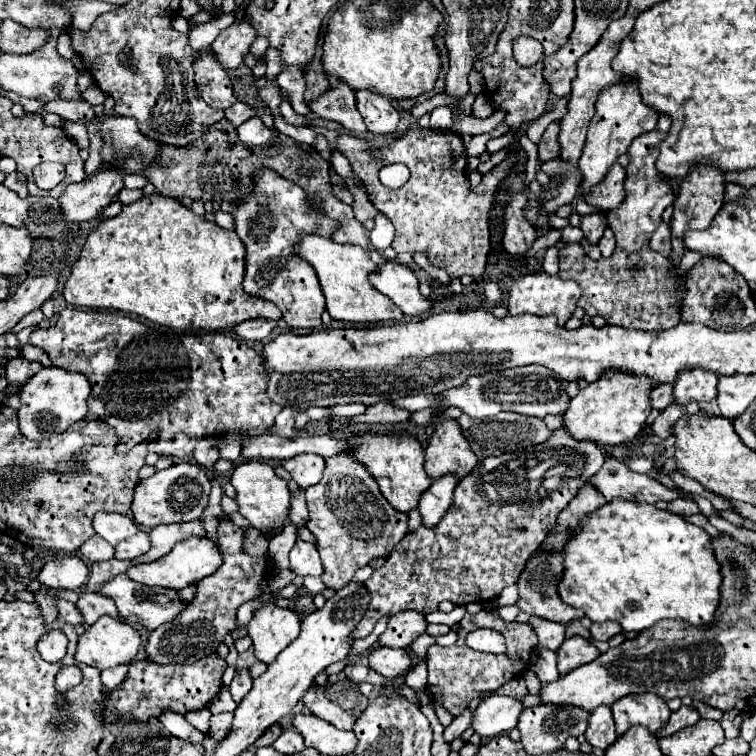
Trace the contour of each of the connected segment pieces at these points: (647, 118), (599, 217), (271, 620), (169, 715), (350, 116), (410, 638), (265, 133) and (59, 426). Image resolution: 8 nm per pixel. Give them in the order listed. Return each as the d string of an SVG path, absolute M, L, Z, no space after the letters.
M614 84L606 90L602 90L596 100L594 118L588 124L588 134L586 134L586 142L584 142L580 164L578 164L578 168L582 172L582 180L580 180L578 188L590 190L598 180L602 180L602 176L618 160L618 156L628 152L632 140L644 132L650 132L656 126L658 116L660 116L658 112L654 112L652 108L648 108L642 102L638 90L636 90L636 84L630 84L630 86Z
M604 212L582 216L580 228L582 228L582 232L584 232L584 238L586 238L590 244L596 244L596 242L602 238L604 230L606 230L606 218L604 218Z
M276 604L254 610L254 616L248 624L248 636L254 642L254 654L266 664L270 664L298 634L300 618L296 612Z
M166 712L166 714L162 716L162 724L164 724L174 736L178 736L178 738L182 738L182 740L186 740L186 742L192 742L192 744L202 744L204 738L206 738L204 732L196 730L184 716L174 714L174 712Z
M342 82L328 90L324 96L320 96L318 100L314 100L310 108L326 120L340 122L348 132L366 132L366 124L356 108L356 96Z
M398 612L398 616L392 616L388 620L386 632L380 636L382 646L392 648L406 648L412 644L420 634L426 632L426 614L422 612Z
M254 116L254 118L246 120L244 124L240 124L236 128L236 132L238 132L238 138L242 140L242 144L246 144L248 148L266 144L270 138L276 136L276 132L270 130L270 128L266 128L258 116Z
M44 366L18 392L20 432L30 440L46 440L52 434L64 432L76 420L86 418L86 414L88 414L86 400L90 396L90 390L92 390L92 386L84 374L68 372L68 370L58 368L58 366Z

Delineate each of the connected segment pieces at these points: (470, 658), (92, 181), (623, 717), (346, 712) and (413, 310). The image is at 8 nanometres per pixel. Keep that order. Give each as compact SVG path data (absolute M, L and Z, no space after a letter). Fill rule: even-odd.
M482 610L478 614L466 614L460 620L458 628L458 642L454 646L442 648L438 644L432 644L426 654L428 662L428 686L426 692L430 694L432 702L442 704L452 716L458 716L466 710L468 702L478 698L480 692L494 692L500 686L504 686L508 680L520 676L532 662L534 648L538 646L538 636L534 632L534 626L528 622L504 622L498 616L498 610ZM478 628L492 628L500 632L506 638L508 650L504 654L486 654L476 652L466 646L466 634L478 630Z
M104 170L78 184L70 184L58 198L64 222L74 226L96 218L122 190L122 178L124 176L118 176L118 172Z
M654 694L624 696L612 704L612 714L616 722L616 732L624 734L630 726L646 726L652 734L666 724L670 710L666 702Z
M344 672L328 676L324 688L310 688L302 700L314 716L340 730L352 730L354 722L368 706L368 698L358 690L358 684L346 678Z
M384 262L370 272L370 284L386 294L408 316L418 316L432 308L432 300L424 298L418 290L416 274L398 262Z

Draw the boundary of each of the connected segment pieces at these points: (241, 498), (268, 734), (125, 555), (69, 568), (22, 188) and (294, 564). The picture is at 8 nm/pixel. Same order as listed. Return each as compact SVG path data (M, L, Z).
M242 462L234 468L232 476L230 476L230 484L236 488L236 504L238 504L238 512L250 522L252 528L260 530L264 536L272 538L276 528L282 528L286 522L286 512L288 512L288 500L290 500L290 490L286 480L278 478L272 470L270 464L266 462Z
M280 724L270 726L270 728L268 728L268 730L266 730L266 732L264 732L256 742L254 742L254 746L256 746L256 748L260 748L260 746L272 746L274 740L282 734L282 730L284 730L284 728L282 728Z
M140 530L140 532L134 534L130 540L122 540L122 542L116 546L116 558L120 558L120 560L134 560L134 558L146 554L148 548L150 548L148 532Z
M62 556L48 560L38 574L38 580L48 588L78 590L88 578L88 568L78 556Z
M12 172L6 176L4 180L4 186L14 190L20 198L26 198L28 196L28 190L26 190L26 176L22 176L20 172Z
M296 536L296 544L290 550L290 570L294 570L298 576L322 574L322 562L316 546L310 542L304 542L300 536Z

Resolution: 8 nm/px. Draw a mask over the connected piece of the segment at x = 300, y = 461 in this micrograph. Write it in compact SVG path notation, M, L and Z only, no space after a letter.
M298 454L298 456L290 458L290 460L284 460L282 466L290 472L292 480L300 488L308 488L308 486L316 484L322 478L324 458L314 456L314 454Z

